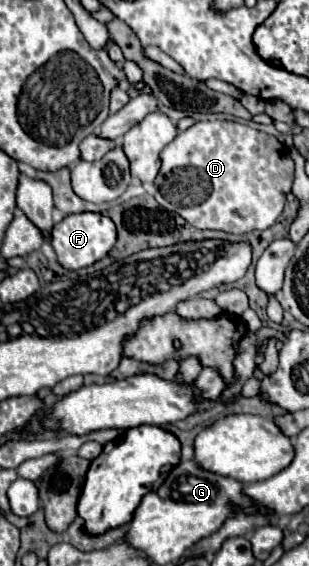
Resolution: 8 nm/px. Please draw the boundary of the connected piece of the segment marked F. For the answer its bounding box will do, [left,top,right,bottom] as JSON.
[51,212,117,270]

